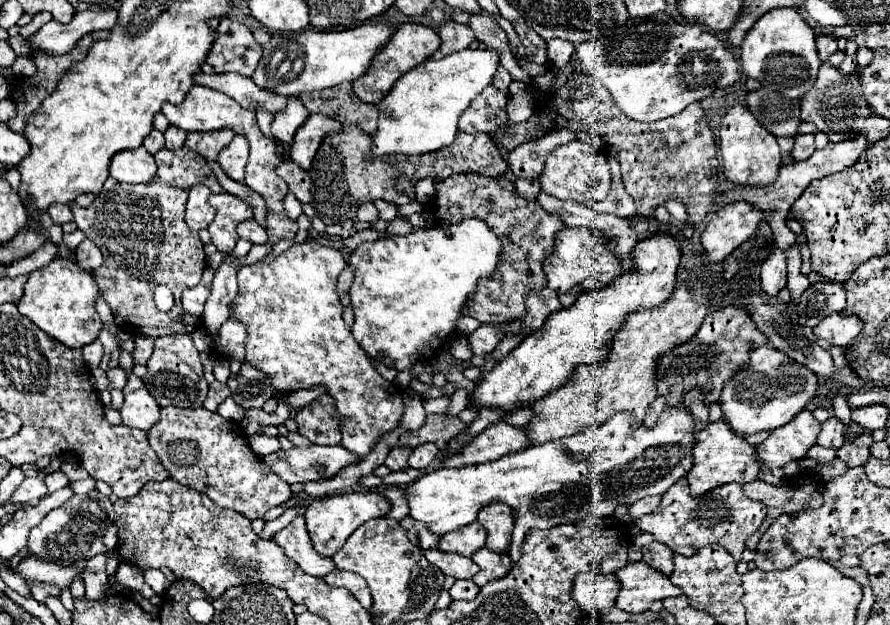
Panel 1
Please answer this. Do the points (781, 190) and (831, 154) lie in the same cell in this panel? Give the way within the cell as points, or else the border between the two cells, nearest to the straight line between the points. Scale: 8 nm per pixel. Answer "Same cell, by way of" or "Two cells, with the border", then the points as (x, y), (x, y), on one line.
Same cell, by way of (790, 184), (810, 163)

